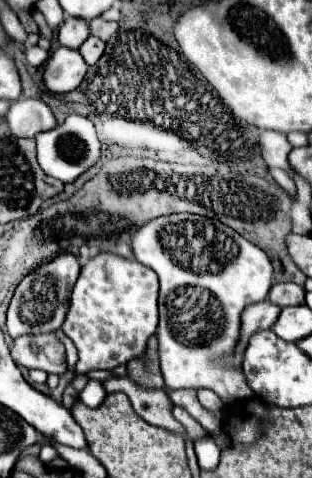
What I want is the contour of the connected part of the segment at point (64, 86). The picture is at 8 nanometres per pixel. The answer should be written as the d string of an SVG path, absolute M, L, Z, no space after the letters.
M59 47L45 63L43 83L51 93L63 95L75 91L87 73L87 63L83 61L79 51L69 51L67 47Z

